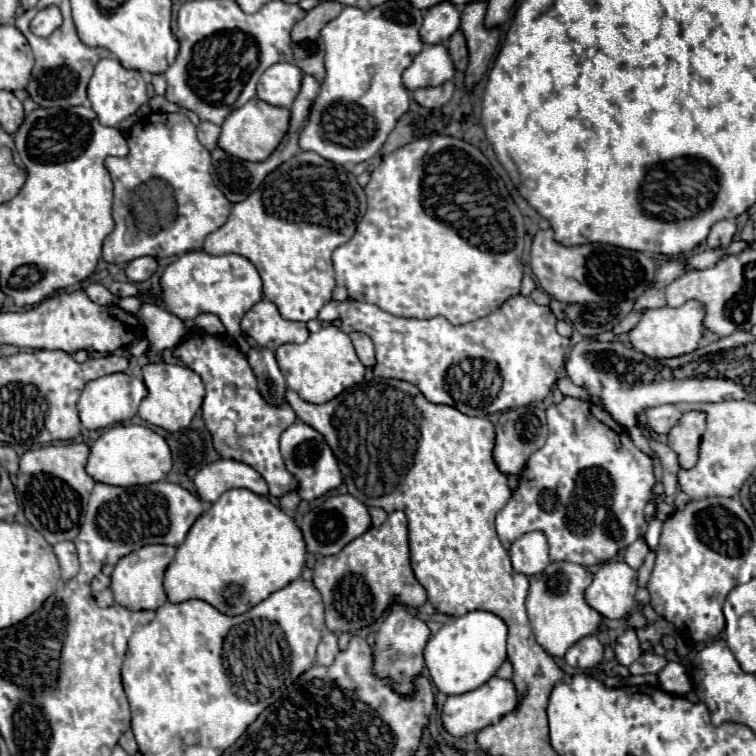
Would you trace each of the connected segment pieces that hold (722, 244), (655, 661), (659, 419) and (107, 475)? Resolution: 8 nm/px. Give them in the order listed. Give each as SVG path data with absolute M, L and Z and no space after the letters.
M723 219L723 221L717 221L713 227L711 227L711 233L707 237L707 245L711 249L725 249L731 245L733 237L735 237L735 231L737 231L737 225L735 221L731 219Z
M645 651L631 667L629 667L629 673L631 675L643 675L643 673L657 673L663 665L667 663L665 657L659 657L651 651Z
M661 405L647 411L647 421L657 433L669 433L671 427L679 421L681 409L677 405Z
M113 425L109 427L93 445L87 459L85 471L97 481L105 485L149 485L155 481L163 481L171 469L171 451L167 441L143 425Z

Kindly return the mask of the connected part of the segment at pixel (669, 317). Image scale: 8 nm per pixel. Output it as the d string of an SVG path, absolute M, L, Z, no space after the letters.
M687 301L685 305L673 309L673 307L661 307L661 309L647 309L641 315L641 321L635 329L629 331L629 341L633 349L645 353L653 359L669 359L669 357L681 357L687 353L693 353L701 339L703 339L703 325L705 319L705 305L701 301Z

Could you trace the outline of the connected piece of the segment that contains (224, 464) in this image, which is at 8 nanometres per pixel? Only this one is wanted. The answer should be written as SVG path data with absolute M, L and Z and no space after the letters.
M219 459L205 465L195 475L195 487L199 497L207 503L215 503L221 493L237 487L249 489L257 495L267 495L265 479L253 467L235 459Z

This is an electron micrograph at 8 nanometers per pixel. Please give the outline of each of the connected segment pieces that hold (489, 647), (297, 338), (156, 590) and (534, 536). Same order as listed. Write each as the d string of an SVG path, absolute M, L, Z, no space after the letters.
M471 611L443 625L425 645L425 665L435 687L445 695L461 695L481 687L507 659L505 641L507 625L489 611Z
M259 301L241 321L241 329L257 341L259 347L277 349L283 343L303 343L309 337L305 323L287 321L271 301Z
M145 545L129 555L125 555L113 569L111 575L111 591L115 603L121 607L127 607L131 611L141 611L141 609L159 609L161 605L167 603L167 595L163 591L163 577L165 569L175 557L175 547L169 545Z
M541 531L525 533L525 537L519 537L517 541L513 541L513 545L509 547L509 557L515 571L523 575L541 573L551 561L545 533Z

